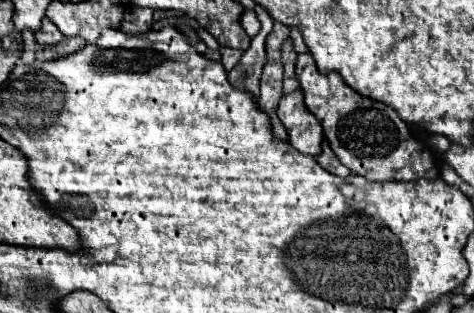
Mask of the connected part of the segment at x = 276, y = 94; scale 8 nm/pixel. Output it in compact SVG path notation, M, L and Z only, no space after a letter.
M266 60L266 66L262 68L262 78L260 78L258 104L264 112L268 112L270 120L272 120L274 136L286 138L286 130L280 124L280 118L276 116L276 106L278 106L280 98L282 98L282 62Z

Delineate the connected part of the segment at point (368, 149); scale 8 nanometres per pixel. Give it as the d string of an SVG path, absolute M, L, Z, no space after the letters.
M310 52L298 56L296 76L304 90L304 102L308 110L320 120L330 148L354 174L374 182L438 178L438 166L434 158L420 146L418 140L412 138L408 124L390 106L384 110L374 100L356 94L336 72L320 74Z

